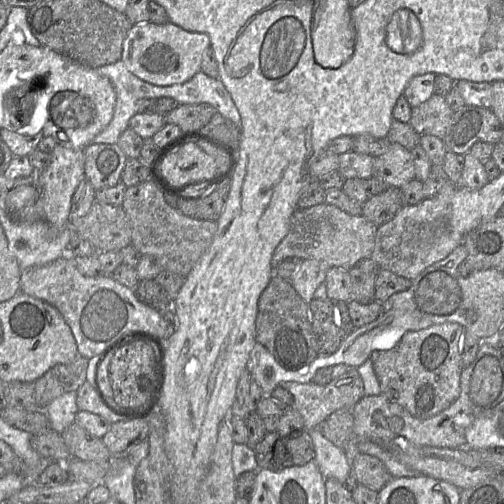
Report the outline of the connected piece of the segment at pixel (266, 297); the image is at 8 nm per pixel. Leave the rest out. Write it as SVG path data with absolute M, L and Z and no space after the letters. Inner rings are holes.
M274 274L260 295L255 319L255 339L267 348L282 367L288 370L308 368L318 356L309 303L298 295L289 280Z

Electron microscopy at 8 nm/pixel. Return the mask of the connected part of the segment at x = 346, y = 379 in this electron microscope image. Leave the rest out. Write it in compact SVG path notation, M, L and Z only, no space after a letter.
M348 368L348 371L325 385L296 381L281 382L279 385L293 395L293 407L302 415L306 431L317 428L324 419L337 410L352 409L364 396L363 380L357 368Z

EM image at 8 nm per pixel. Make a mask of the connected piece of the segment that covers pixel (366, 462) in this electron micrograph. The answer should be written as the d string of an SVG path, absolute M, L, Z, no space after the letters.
M358 453L352 461L352 471L358 483L379 492L392 478L387 468L377 457Z

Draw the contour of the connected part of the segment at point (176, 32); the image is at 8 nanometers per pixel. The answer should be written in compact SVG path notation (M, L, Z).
M167 22L133 24L123 42L121 61L141 80L158 85L171 86L190 80L200 71L203 53L210 48L206 33L191 32Z

